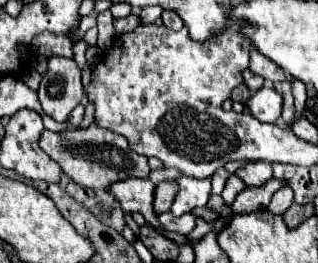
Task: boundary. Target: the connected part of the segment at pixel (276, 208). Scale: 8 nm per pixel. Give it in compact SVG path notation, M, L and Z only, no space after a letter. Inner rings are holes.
M283 186L281 190L277 190L271 198L271 204L269 204L269 210L275 212L275 214L283 214L293 202L293 190L289 186Z

